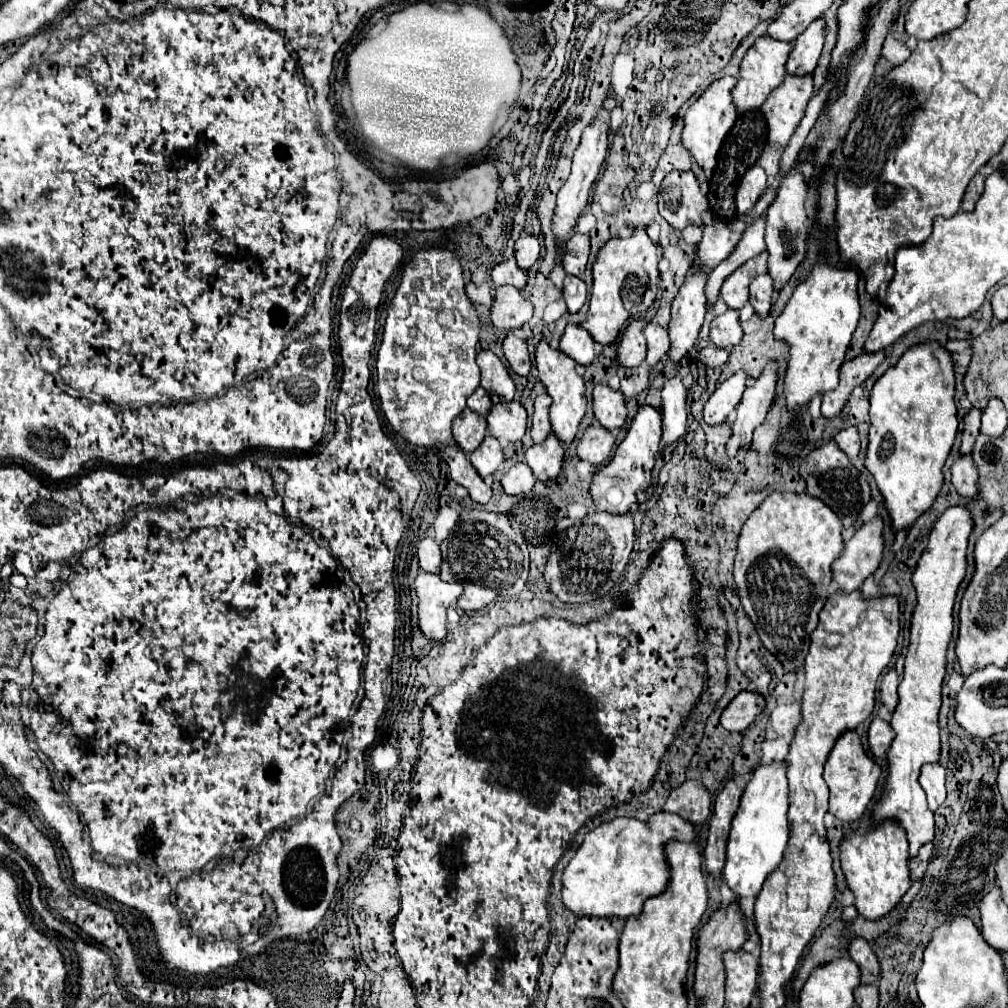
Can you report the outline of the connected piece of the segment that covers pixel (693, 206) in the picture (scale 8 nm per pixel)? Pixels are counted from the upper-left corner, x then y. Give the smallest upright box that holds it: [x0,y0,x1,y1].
[659,170,707,230]

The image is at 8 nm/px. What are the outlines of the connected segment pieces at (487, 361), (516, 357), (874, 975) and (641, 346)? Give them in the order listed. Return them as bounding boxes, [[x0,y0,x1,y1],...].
[[477,350,515,402],[503,334,531,376],[849,936,881,984],[617,318,649,368]]

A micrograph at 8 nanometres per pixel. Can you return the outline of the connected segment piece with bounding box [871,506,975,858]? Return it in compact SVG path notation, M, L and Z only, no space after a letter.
M949 506L941 514L941 518L935 522L931 534L929 534L929 544L927 544L925 552L921 554L917 568L911 576L911 582L913 582L915 592L917 592L917 606L915 606L913 620L911 620L911 644L909 644L907 656L905 656L905 674L903 674L903 680L899 684L899 704L897 704L893 718L891 718L891 728L897 732L897 736L891 742L891 748L887 752L889 774L887 774L883 792L877 800L877 804L873 806L873 824L871 824L871 828L873 828L875 822L897 820L897 824L901 824L901 828L907 834L911 858L915 858L919 848L925 842L933 840L933 834L935 834L933 812L927 808L925 792L919 784L919 772L921 772L923 764L939 762L939 752L941 752L941 740L939 740L941 684L943 684L943 678L947 672L947 646L949 646L951 636L953 636L953 604L955 604L957 588L967 574L967 544L969 544L969 534L971 534L973 526L975 526L975 520L965 506Z

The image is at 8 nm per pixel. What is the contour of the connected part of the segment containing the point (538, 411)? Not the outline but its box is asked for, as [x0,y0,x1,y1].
[531,394,551,444]

